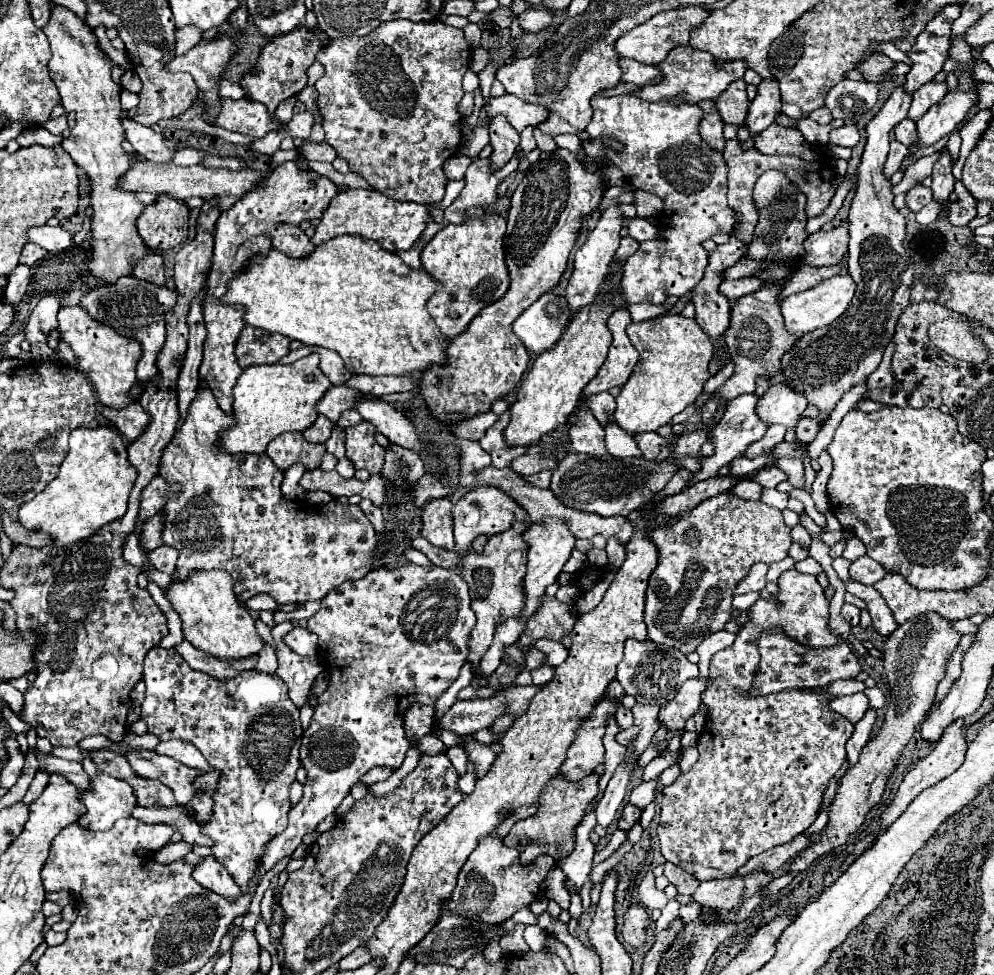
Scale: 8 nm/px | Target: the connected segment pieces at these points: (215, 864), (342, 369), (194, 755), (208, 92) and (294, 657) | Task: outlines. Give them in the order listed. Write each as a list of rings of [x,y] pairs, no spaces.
[[[214,856],[204,858],[204,862],[200,862],[196,866],[192,876],[196,878],[198,884],[208,888],[210,892],[216,892],[216,894],[224,896],[226,900],[236,902],[242,896],[238,884],[232,880],[232,876],[228,876],[228,870]]]
[[[312,348],[312,352],[320,356],[320,370],[330,378],[334,386],[342,386],[346,384],[346,380],[352,378],[352,372],[348,372],[348,368],[344,366],[344,360],[340,360],[336,352],[328,348]]]
[[[176,740],[176,744],[158,744],[156,746],[158,754],[166,754],[190,768],[200,768],[204,772],[210,772],[212,766],[206,762],[206,758],[200,754],[200,750],[196,746],[192,746],[190,742],[182,742]]]
[[[226,34],[206,42],[198,42],[192,50],[188,50],[182,56],[176,56],[170,64],[168,70],[186,70],[194,76],[194,82],[198,84],[204,102],[204,114],[210,116],[210,124],[216,120],[216,112],[220,112],[220,92],[218,84],[224,78],[228,70],[228,62],[232,56],[238,52],[238,46],[234,40]]]
[[[290,621],[279,623],[276,628],[272,628],[272,636],[278,644],[278,650],[276,650],[276,656],[278,656],[276,676],[280,680],[284,680],[284,684],[288,686],[290,700],[298,708],[302,708],[306,704],[306,696],[310,692],[312,682],[324,670],[324,666],[322,666],[318,656],[300,656],[284,644],[282,637],[293,628],[294,626]]]

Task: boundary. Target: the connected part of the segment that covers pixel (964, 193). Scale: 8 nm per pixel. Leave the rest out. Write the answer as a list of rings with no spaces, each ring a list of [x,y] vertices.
[[[956,182],[954,192],[948,200],[948,220],[954,226],[968,226],[968,222],[978,214],[976,212],[976,200],[974,196],[964,188],[962,182]]]

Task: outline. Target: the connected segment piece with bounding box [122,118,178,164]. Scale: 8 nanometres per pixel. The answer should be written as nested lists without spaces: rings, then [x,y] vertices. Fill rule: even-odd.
[[[124,118],[122,124],[126,128],[128,142],[146,160],[152,160],[158,164],[168,164],[172,160],[172,156],[176,154],[178,144],[174,140],[168,140],[166,136],[156,134],[152,128],[146,128],[130,118]]]

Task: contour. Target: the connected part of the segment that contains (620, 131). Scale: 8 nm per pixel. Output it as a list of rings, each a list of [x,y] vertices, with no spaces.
[[[634,94],[594,96],[590,104],[594,110],[586,128],[590,138],[608,136],[624,142],[622,152],[608,152],[610,162],[624,172],[632,186],[664,200],[664,212],[658,216],[664,240],[642,242],[638,252],[628,258],[622,274],[622,294],[628,304],[664,304],[668,296],[684,296],[702,280],[708,266],[708,252],[700,246],[702,240],[734,228],[734,212],[726,204],[728,166],[722,152],[708,148],[698,132],[704,112],[698,104],[688,104],[684,94],[654,104]]]

